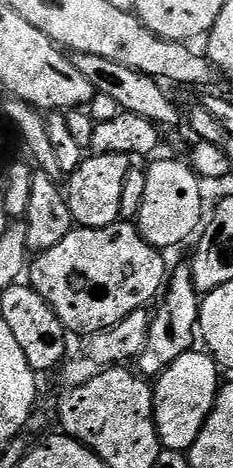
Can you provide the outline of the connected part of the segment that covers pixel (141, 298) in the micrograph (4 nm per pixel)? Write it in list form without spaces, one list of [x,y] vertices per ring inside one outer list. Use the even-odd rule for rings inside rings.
[[[120,219],[104,229],[75,227],[57,243],[57,247],[49,247],[49,251],[38,254],[30,262],[29,284],[49,307],[53,307],[57,319],[61,319],[68,331],[90,335],[121,323],[133,315],[133,311],[147,309],[150,301],[160,296],[169,277],[167,261],[163,257],[166,256],[140,235],[138,224]]]

